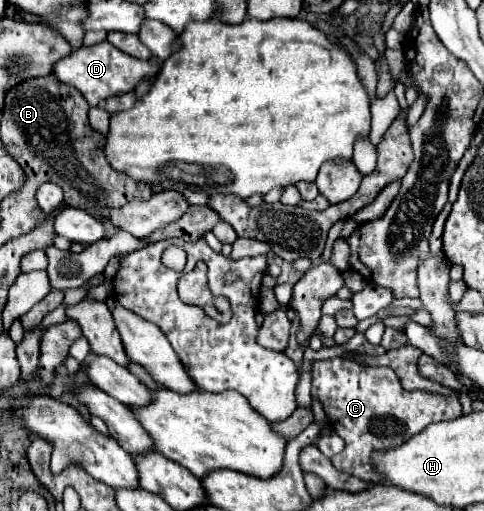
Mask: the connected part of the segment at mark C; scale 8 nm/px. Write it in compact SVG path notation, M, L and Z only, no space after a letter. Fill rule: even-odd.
M341 357L311 363L311 395L321 401L329 425L345 441L345 449L331 457L331 463L353 477L363 481L375 481L369 455L373 449L389 449L411 439L423 427L449 421L461 415L461 403L457 399L445 399L427 391L407 391L399 383L399 377L391 367L383 365L359 365Z

